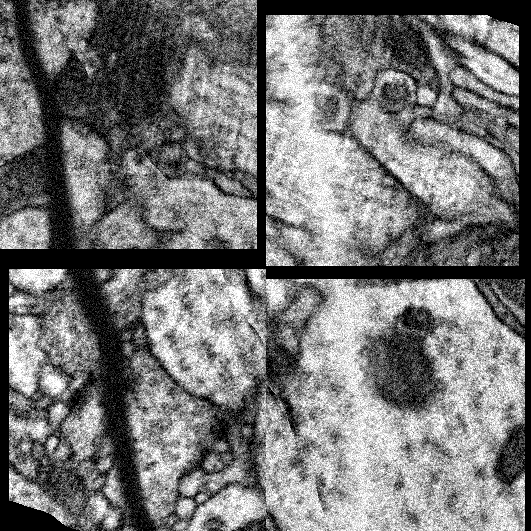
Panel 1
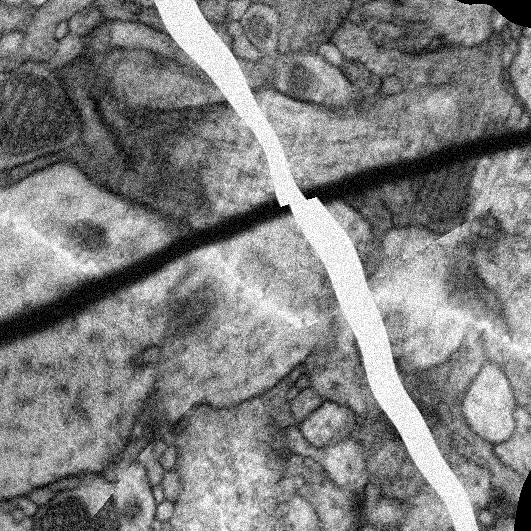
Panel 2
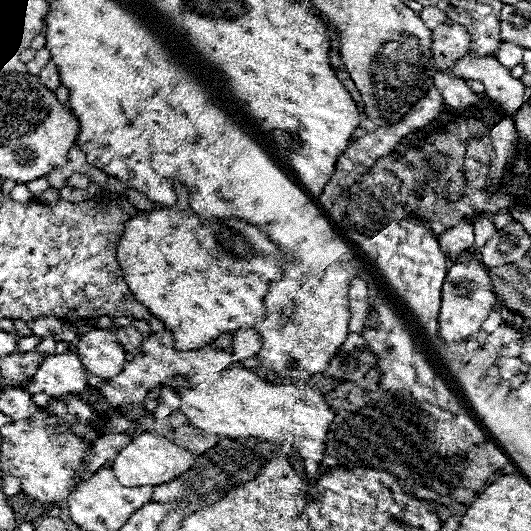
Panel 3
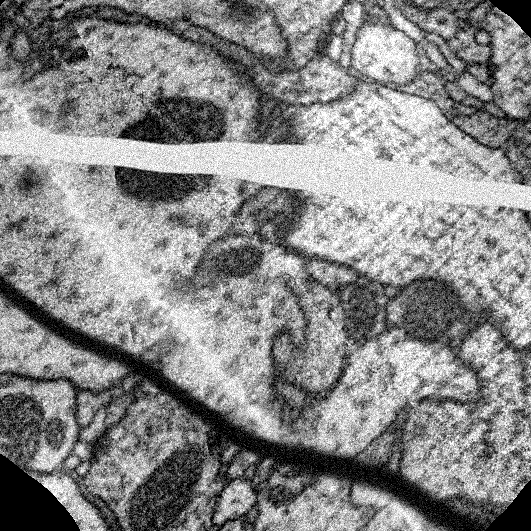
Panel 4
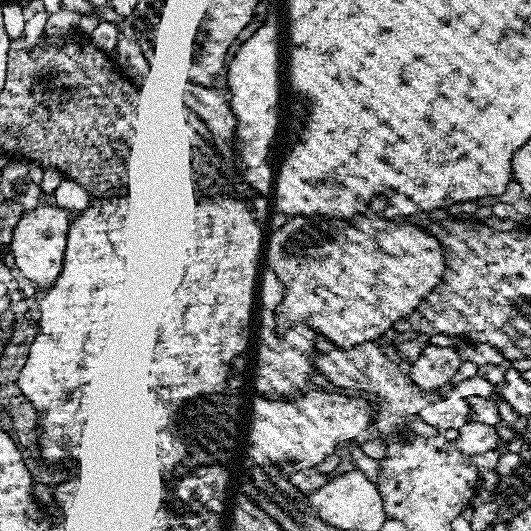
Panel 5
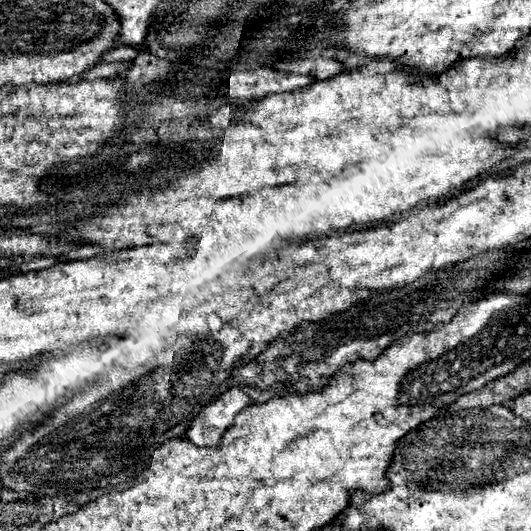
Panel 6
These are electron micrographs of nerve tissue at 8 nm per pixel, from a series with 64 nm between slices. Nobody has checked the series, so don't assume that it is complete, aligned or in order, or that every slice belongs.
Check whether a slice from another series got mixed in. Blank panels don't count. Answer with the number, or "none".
6

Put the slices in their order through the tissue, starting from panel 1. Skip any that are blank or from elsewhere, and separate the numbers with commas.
1, 2, 3, 5, 4

